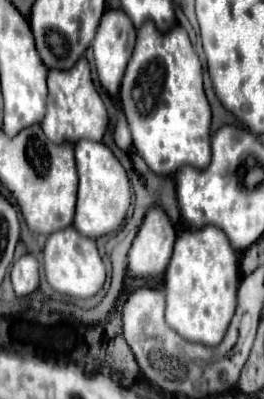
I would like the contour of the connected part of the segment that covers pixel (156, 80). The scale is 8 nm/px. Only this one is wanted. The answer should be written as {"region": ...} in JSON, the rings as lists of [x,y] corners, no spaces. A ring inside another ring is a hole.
{"region":[[[145,23],[137,31],[137,47],[133,51],[133,59],[129,61],[129,67],[125,71],[125,79],[121,85],[121,107],[127,117],[131,135],[133,135],[133,147],[135,151],[145,159],[149,169],[157,175],[175,175],[179,167],[191,165],[197,169],[205,169],[211,159],[211,107],[207,103],[205,91],[203,91],[203,75],[201,75],[201,61],[187,37],[187,31],[177,25],[169,31],[169,35],[161,35],[153,23]]]}

